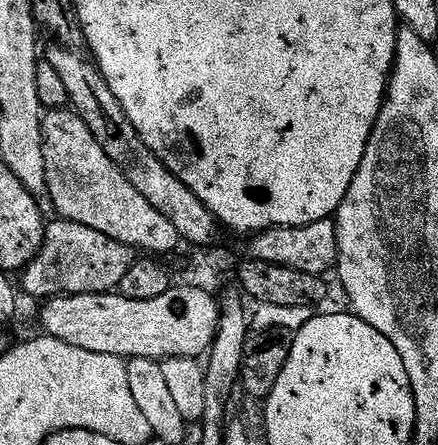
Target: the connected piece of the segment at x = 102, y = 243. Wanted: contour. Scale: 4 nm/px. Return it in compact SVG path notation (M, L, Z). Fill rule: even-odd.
M56 217L53 220L45 226L42 249L22 272L25 293L47 301L58 295L115 292L122 277L126 277L126 272L136 263L137 252L106 237L106 233L98 233L98 229L89 229L69 219Z

